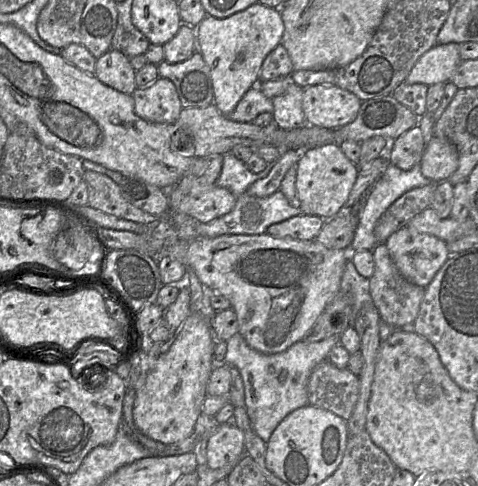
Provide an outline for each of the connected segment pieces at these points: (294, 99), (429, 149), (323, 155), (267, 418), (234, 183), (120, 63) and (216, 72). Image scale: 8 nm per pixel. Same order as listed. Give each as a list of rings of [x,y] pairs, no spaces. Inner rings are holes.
[[[291,82],[287,90],[272,99],[273,124],[282,129],[296,129],[306,124],[302,109],[303,88]]]
[[[433,136],[423,152],[420,166],[422,174],[431,182],[447,181],[457,170],[459,155],[456,147],[447,140]]]
[[[336,143],[306,149],[296,164],[296,205],[303,214],[332,219],[340,213],[358,176],[358,165],[352,163]]]
[[[240,333],[227,340],[225,364],[236,367],[240,372],[251,428],[265,443],[269,442],[273,432],[284,420],[309,405],[309,376],[319,363],[328,360],[329,352],[339,342],[340,336],[331,336],[319,342],[300,341],[282,353],[267,355],[252,349]]]
[[[228,152],[223,155],[223,164],[216,185],[228,189],[237,197],[245,193],[252,183],[265,178],[273,165],[267,164],[262,172],[253,173],[243,161]]]
[[[109,50],[96,59],[94,75],[103,84],[131,95],[137,88],[136,71],[130,59],[120,50]]]
[[[257,2],[226,18],[207,15],[196,27],[198,50],[210,69],[213,104],[225,116],[236,108],[245,93],[259,83],[266,56],[281,44],[285,27],[279,8]]]

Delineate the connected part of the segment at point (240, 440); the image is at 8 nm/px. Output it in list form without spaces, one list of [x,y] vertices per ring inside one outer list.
[[[234,423],[220,424],[205,443],[205,463],[211,469],[236,465],[245,454],[245,434]]]

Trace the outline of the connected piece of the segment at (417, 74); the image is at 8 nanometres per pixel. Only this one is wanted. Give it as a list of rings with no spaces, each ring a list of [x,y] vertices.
[[[436,44],[418,59],[405,83],[432,86],[450,82],[461,61],[459,44]]]

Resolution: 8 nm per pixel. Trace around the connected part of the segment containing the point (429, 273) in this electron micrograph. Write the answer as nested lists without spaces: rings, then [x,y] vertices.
[[[408,227],[393,233],[385,245],[401,275],[423,288],[432,282],[450,257],[445,241]]]

